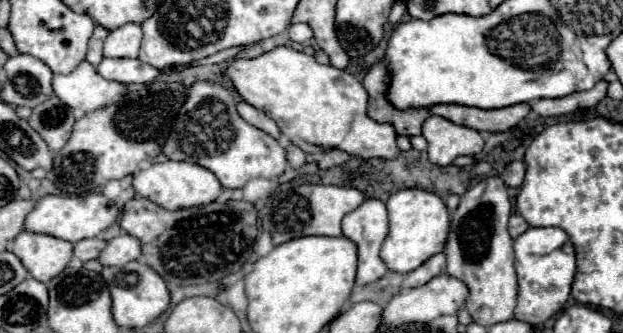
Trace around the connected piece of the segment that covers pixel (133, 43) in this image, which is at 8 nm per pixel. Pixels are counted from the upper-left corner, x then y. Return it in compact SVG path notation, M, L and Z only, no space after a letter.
M139 24L119 26L109 32L103 44L103 54L111 58L137 58L141 48L141 38L143 30Z

